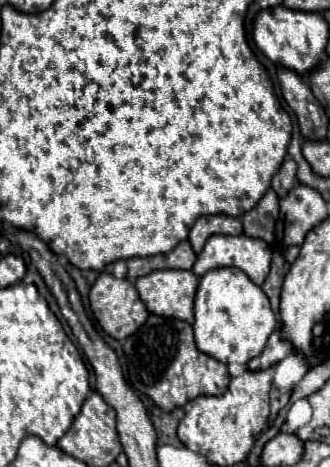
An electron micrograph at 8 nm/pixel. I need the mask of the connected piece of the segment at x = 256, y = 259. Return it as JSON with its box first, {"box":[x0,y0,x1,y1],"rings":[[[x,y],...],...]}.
{"box":[192,236,272,286],"rings":[[[210,236],[192,272],[200,278],[204,272],[224,266],[240,268],[254,284],[262,286],[270,272],[272,252],[264,240],[240,236]]]}

